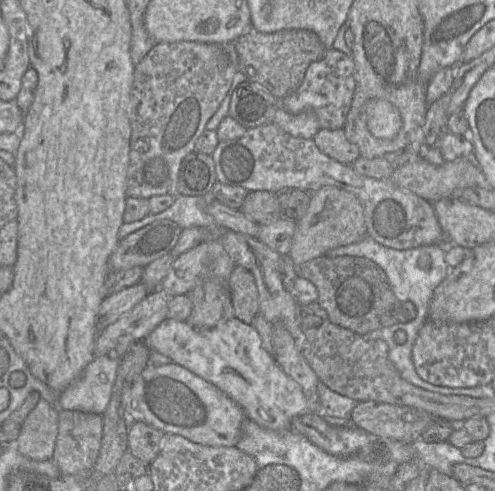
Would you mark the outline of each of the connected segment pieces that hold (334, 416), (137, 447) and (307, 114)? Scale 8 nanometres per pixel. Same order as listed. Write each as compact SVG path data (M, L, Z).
M322 381L317 385L319 396L319 413L333 426L346 426L351 424L351 412L359 401L338 394L331 390Z
M132 422L128 428L128 450L150 465L161 450L164 432L143 422Z
M281 105L275 112L273 123L290 135L304 139L313 139L320 129L318 118L313 111L305 110L293 114Z

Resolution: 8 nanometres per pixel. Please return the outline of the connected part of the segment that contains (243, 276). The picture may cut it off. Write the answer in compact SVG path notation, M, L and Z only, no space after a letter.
M235 266L228 286L235 317L252 324L259 313L258 289L253 274L243 266Z

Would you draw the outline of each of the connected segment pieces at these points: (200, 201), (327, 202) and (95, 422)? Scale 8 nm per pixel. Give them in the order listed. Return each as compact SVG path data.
M178 195L171 207L157 213L149 214L141 220L123 223L118 231L120 240L129 234L151 224L156 220L169 219L177 223L182 229L190 227L205 227L217 229L214 219L206 212L208 202L213 199L209 196Z
M324 186L312 192L306 214L296 221L289 256L296 267L325 255L329 250L360 241L367 234L363 206L352 193Z
M60 410L58 436L51 460L58 467L61 475L88 475L99 456L102 437L102 415L75 410Z

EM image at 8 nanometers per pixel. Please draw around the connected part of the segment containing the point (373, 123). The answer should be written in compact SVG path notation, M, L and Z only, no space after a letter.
M371 99L367 104L367 128L381 139L393 138L402 126L402 117L397 107L384 99Z

